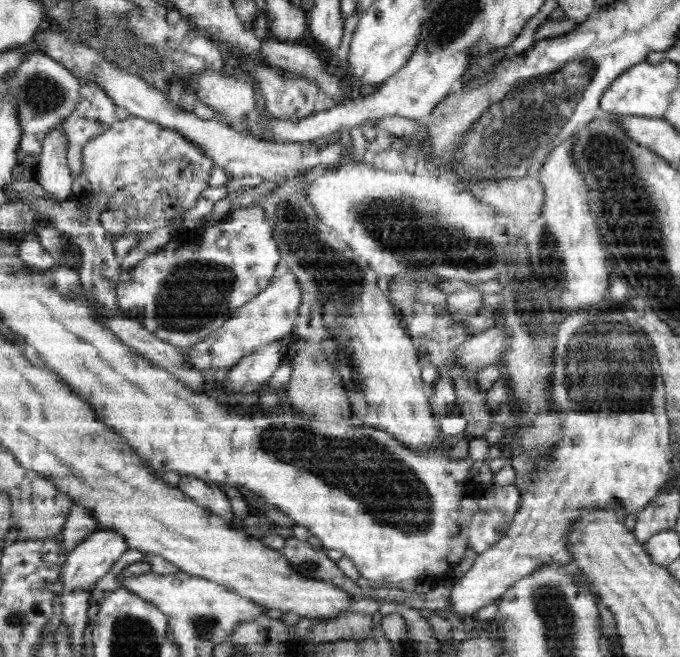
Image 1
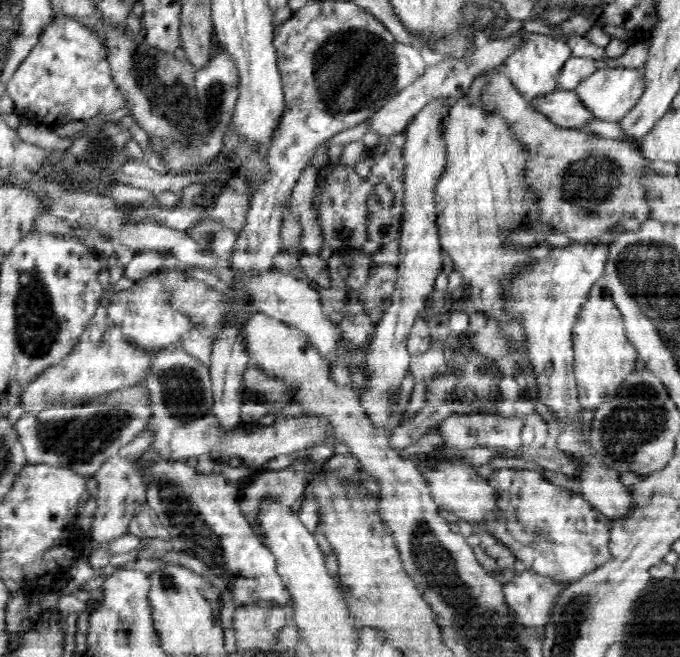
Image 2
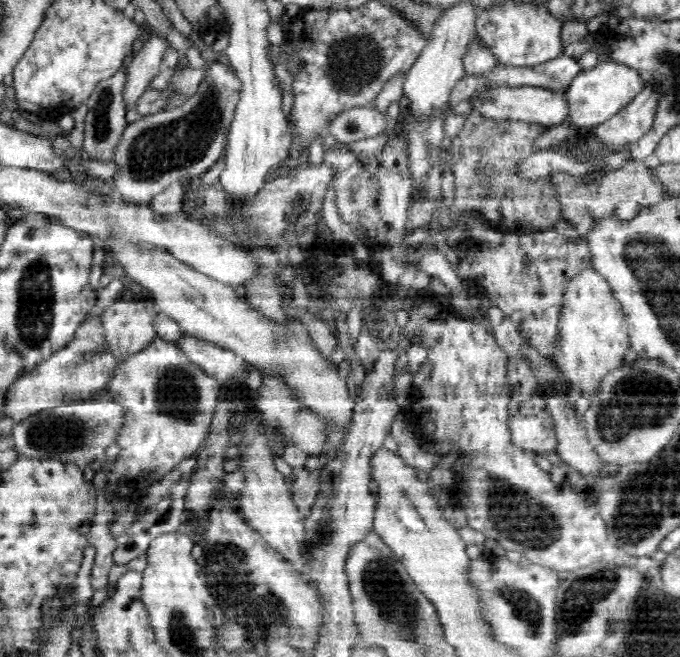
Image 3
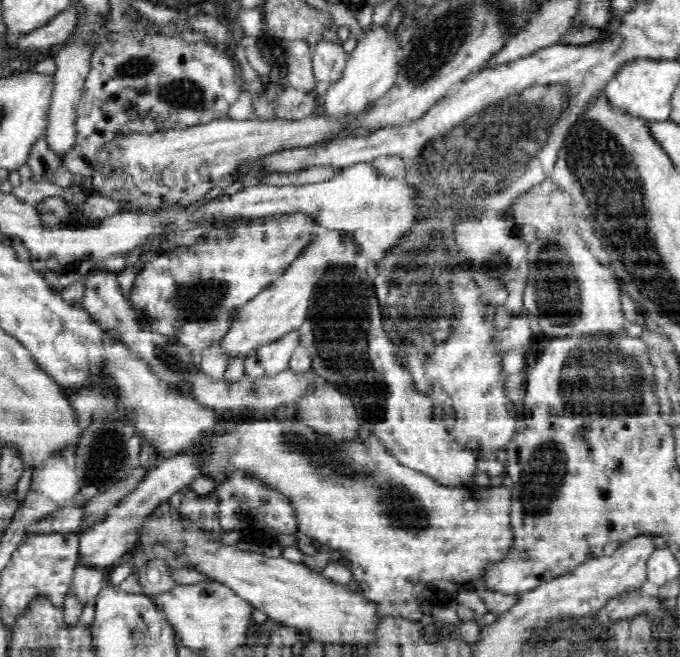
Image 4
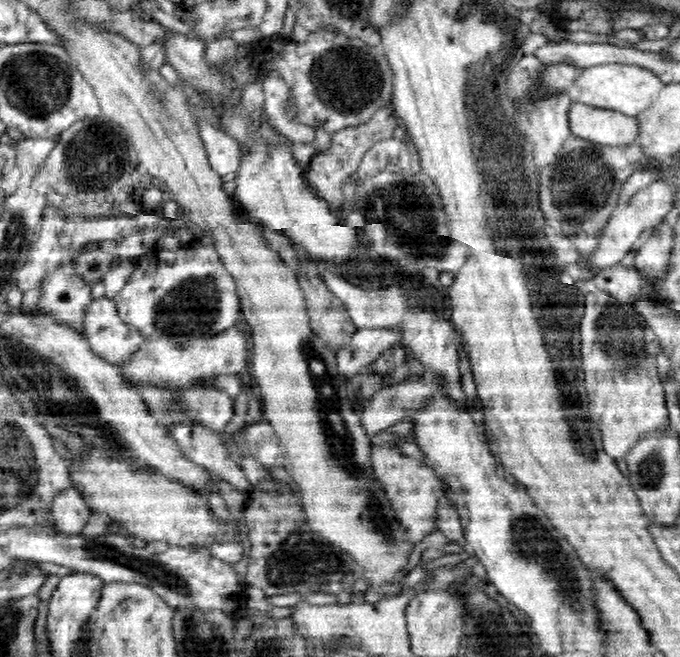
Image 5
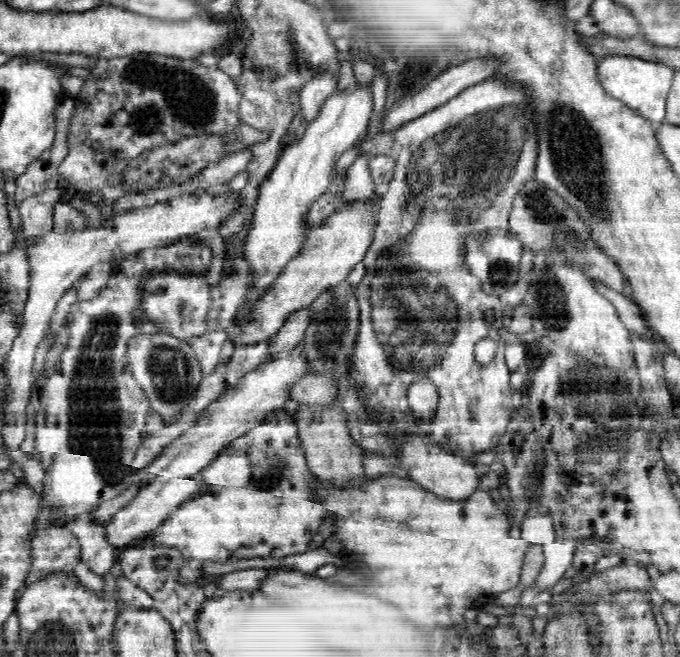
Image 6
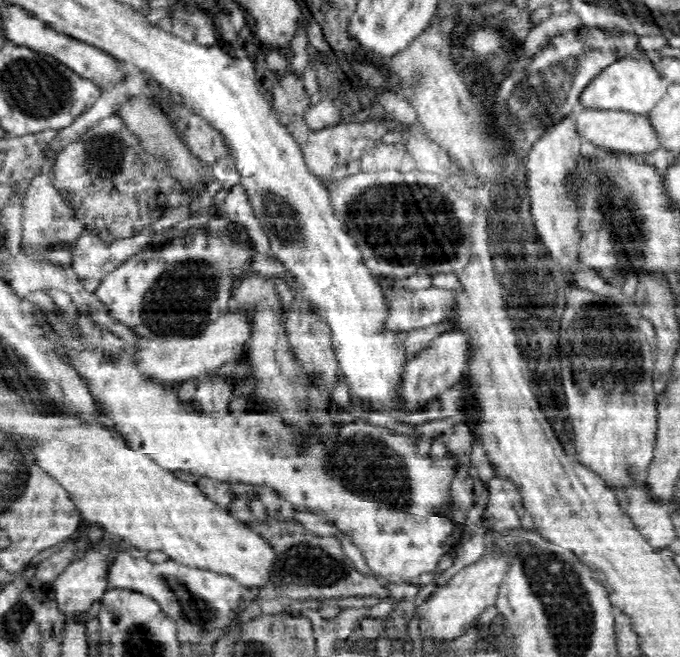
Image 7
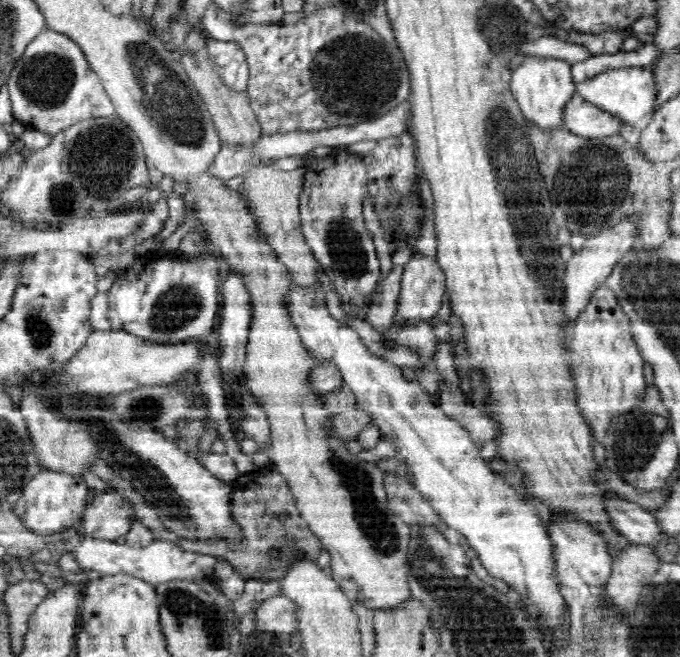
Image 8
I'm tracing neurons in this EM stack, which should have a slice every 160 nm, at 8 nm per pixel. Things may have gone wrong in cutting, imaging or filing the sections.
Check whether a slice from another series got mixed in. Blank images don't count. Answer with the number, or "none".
none

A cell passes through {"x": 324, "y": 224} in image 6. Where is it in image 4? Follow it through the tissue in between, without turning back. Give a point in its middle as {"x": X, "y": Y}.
{"x": 282, "y": 308}

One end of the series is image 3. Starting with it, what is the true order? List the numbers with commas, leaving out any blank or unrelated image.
3, 2, 8, 5, 7, 1, 4, 6

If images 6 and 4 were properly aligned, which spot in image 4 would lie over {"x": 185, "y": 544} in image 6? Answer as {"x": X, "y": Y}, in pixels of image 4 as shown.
{"x": 174, "y": 543}

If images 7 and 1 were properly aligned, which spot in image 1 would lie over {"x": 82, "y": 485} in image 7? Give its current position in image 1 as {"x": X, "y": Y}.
{"x": 75, "y": 484}

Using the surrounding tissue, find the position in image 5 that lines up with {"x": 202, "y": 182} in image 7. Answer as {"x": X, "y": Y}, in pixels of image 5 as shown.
{"x": 200, "y": 181}

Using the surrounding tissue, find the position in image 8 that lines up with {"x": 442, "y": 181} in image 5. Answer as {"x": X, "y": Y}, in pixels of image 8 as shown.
{"x": 451, "y": 183}

